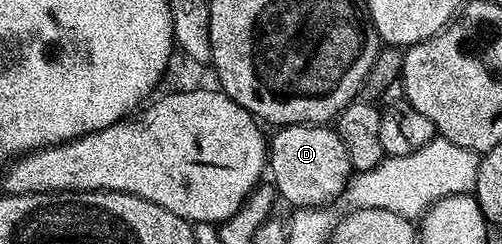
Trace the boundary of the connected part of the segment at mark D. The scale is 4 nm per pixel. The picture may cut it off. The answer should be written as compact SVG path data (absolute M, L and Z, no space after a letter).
M286 124L278 127L277 132L267 144L267 172L271 183L277 189L277 195L282 201L294 204L294 209L323 208L332 205L332 200L342 195L349 185L355 169L347 158L347 146L339 138L336 127L324 124Z

